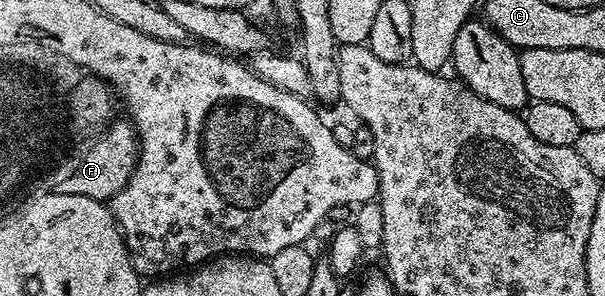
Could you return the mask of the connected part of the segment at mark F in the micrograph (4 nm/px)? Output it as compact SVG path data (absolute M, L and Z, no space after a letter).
M114 119L110 126L102 127L102 132L90 135L89 139L81 141L64 158L58 159L52 165L52 191L59 194L79 194L87 198L95 198L102 202L113 199L114 194L121 190L131 178L133 168L137 164L137 133L128 119Z

